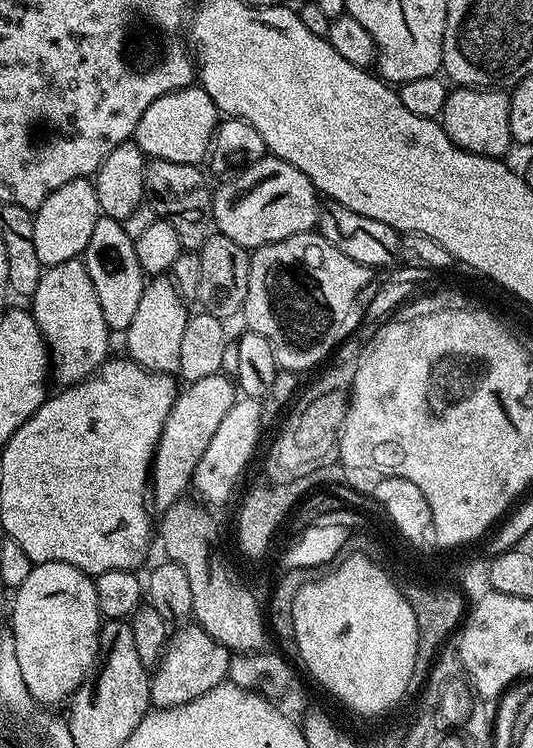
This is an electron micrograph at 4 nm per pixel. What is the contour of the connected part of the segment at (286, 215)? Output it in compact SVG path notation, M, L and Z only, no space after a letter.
M265 154L261 160L244 165L228 178L220 189L217 187L213 191L212 223L219 235L238 242L238 246L255 250L263 244L311 232L317 227L321 197L310 178L306 178L302 170L290 166L290 162Z

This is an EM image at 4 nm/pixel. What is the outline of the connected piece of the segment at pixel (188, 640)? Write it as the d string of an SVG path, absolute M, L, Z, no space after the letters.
M195 622L185 623L177 628L180 629L169 640L167 637L162 648L164 657L161 658L156 672L154 668L148 682L153 709L182 706L186 702L214 690L214 686L225 683L228 674L230 659L228 649L223 648L214 638L210 638L210 634L206 634L206 630L202 630Z

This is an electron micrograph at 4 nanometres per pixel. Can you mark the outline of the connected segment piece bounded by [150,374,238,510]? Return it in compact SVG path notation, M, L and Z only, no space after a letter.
M217 374L210 378L198 378L187 385L188 388L179 393L166 418L166 426L162 426L160 441L156 447L156 453L152 459L152 471L150 473L150 500L157 509L163 510L175 504L177 500L185 495L184 491L192 488L192 479L194 470L198 466L202 453L205 452L206 446L214 439L214 434L218 430L222 418L226 418L226 413L230 411L230 406L238 398L238 388L227 375Z

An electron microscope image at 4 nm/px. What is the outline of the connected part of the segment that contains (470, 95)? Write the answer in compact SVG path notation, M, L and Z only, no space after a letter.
M456 86L449 91L444 111L442 127L456 147L479 156L507 157L508 147L514 141L510 134L510 102L507 91L499 92L499 87L466 88Z

